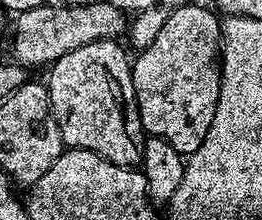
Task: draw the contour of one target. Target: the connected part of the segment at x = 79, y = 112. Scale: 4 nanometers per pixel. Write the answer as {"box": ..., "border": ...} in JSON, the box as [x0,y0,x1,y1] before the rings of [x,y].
{"box":[46,39,146,168],"border":[[[115,39],[94,41],[63,54],[47,69],[46,87],[68,148],[90,150],[123,168],[136,168],[142,161],[146,133],[132,89],[130,56],[118,44]]]}

